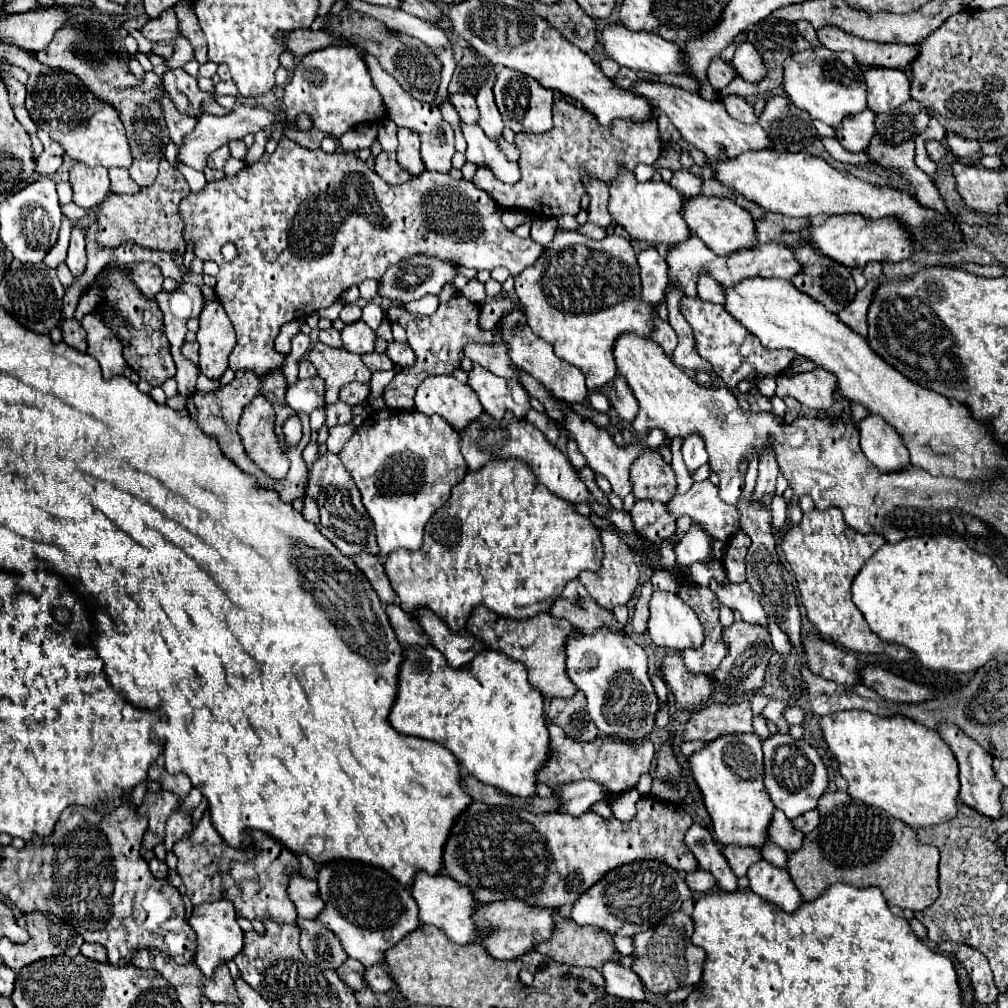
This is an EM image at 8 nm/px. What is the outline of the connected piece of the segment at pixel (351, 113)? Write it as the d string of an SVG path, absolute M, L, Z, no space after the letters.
M334 44L310 52L294 68L290 84L284 88L286 118L294 114L310 114L314 128L330 138L340 138L346 130L362 122L378 122L386 116L386 106L376 86L370 82L366 64L362 62L360 48L354 44Z

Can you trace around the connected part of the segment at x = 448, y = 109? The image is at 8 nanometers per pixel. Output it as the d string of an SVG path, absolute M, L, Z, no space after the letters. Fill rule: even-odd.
M444 100L444 102L440 102L438 104L438 108L440 108L440 112L442 112L442 116L444 116L444 120L446 122L450 122L452 126L460 126L460 116L458 116L458 112L456 112L456 108L448 102L448 100Z

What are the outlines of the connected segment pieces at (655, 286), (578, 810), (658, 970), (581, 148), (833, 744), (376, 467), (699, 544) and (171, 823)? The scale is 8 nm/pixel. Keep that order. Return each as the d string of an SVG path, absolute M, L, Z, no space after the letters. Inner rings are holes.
M646 248L638 252L640 278L642 278L642 298L652 304L664 300L668 288L668 264L656 252L656 248Z
M578 780L578 782L570 782L570 786L562 786L562 790L554 790L556 798L562 798L562 812L568 812L572 816L580 816L588 810L592 810L592 806L596 802L608 802L610 800L610 792L594 782L594 780Z
M682 910L668 916L662 924L634 936L632 956L636 956L636 960L632 970L640 976L640 980L652 994L666 994L676 988L684 988L684 986L700 982L704 952L702 948L696 948L690 942L690 936L692 936L692 920Z
M554 100L554 126L544 134L516 134L516 146L520 148L520 172L522 180L516 184L502 184L494 180L494 174L478 168L474 184L490 194L502 208L522 208L536 218L558 218L564 214L576 216L580 212L580 198L584 194L578 178L580 168L596 178L610 182L616 176L618 166L636 168L638 162L654 164L662 152L658 118L652 116L644 122L630 118L618 118L608 126L602 126L592 112L576 106L568 100Z
M862 710L824 716L820 718L820 728L824 732L824 740L840 762L840 774L848 782L848 794L852 798L862 800L868 806L884 808L888 814L912 828L944 824L958 814L958 762L936 730L918 726L918 722L910 722L910 718L874 718L874 714L866 714Z
M382 408L382 410L372 412L362 422L362 426L354 430L354 436L344 444L340 458L346 464L346 468L350 470L350 476L362 494L362 502L370 518L374 520L380 556L388 556L392 550L398 550L398 548L418 550L422 546L426 522L450 498L452 486L462 482L468 472L466 460L460 452L460 434L450 424L446 424L442 418L426 416L418 410L402 412L402 410ZM414 460L420 470L416 488L414 488Z
M692 524L682 542L676 546L676 562L682 566L692 566L696 562L708 564L714 556L712 536L700 524Z
M176 810L168 822L166 822L166 838L164 838L164 846L168 852L172 852L172 846L182 840L188 838L192 832L192 824L190 824L190 816L184 816L182 810Z

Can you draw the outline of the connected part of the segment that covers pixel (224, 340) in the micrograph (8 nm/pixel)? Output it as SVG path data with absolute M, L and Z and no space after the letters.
M218 300L206 302L200 314L200 330L196 340L200 344L202 374L212 380L220 380L220 376L228 370L228 356L236 344L236 334Z

